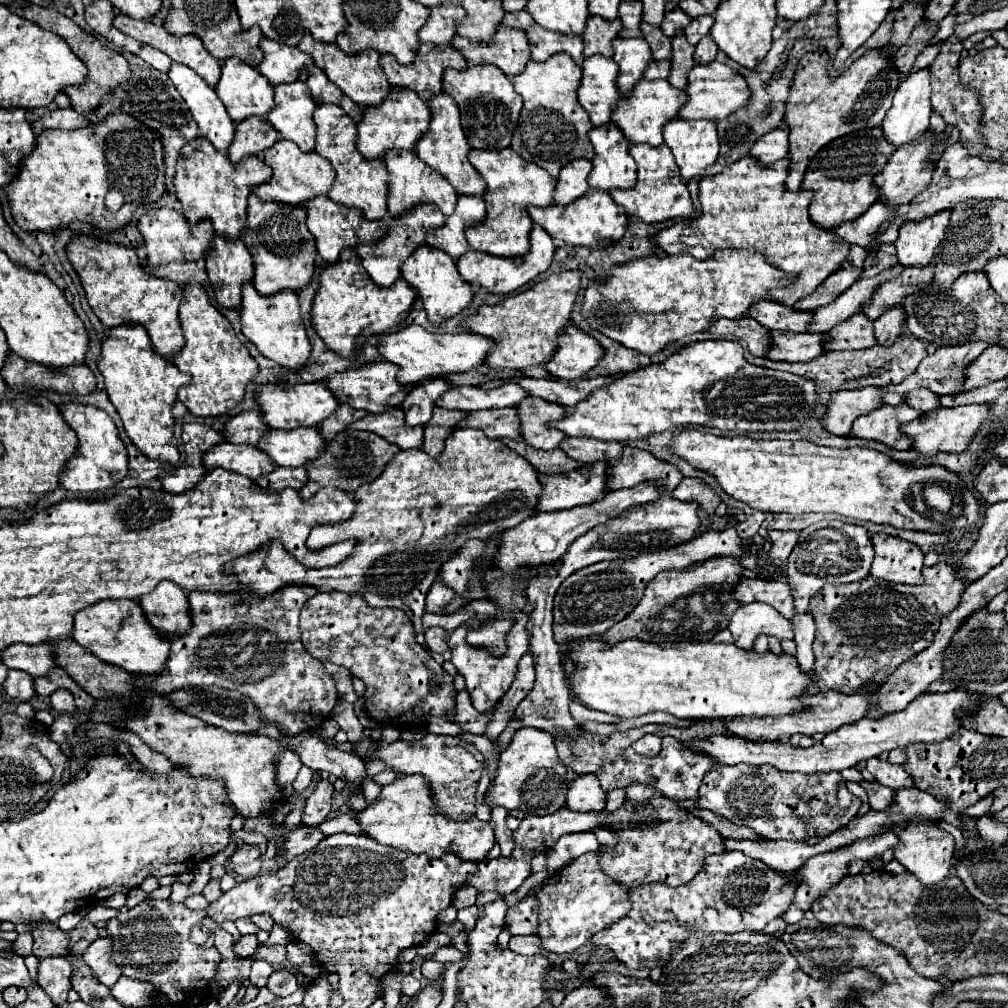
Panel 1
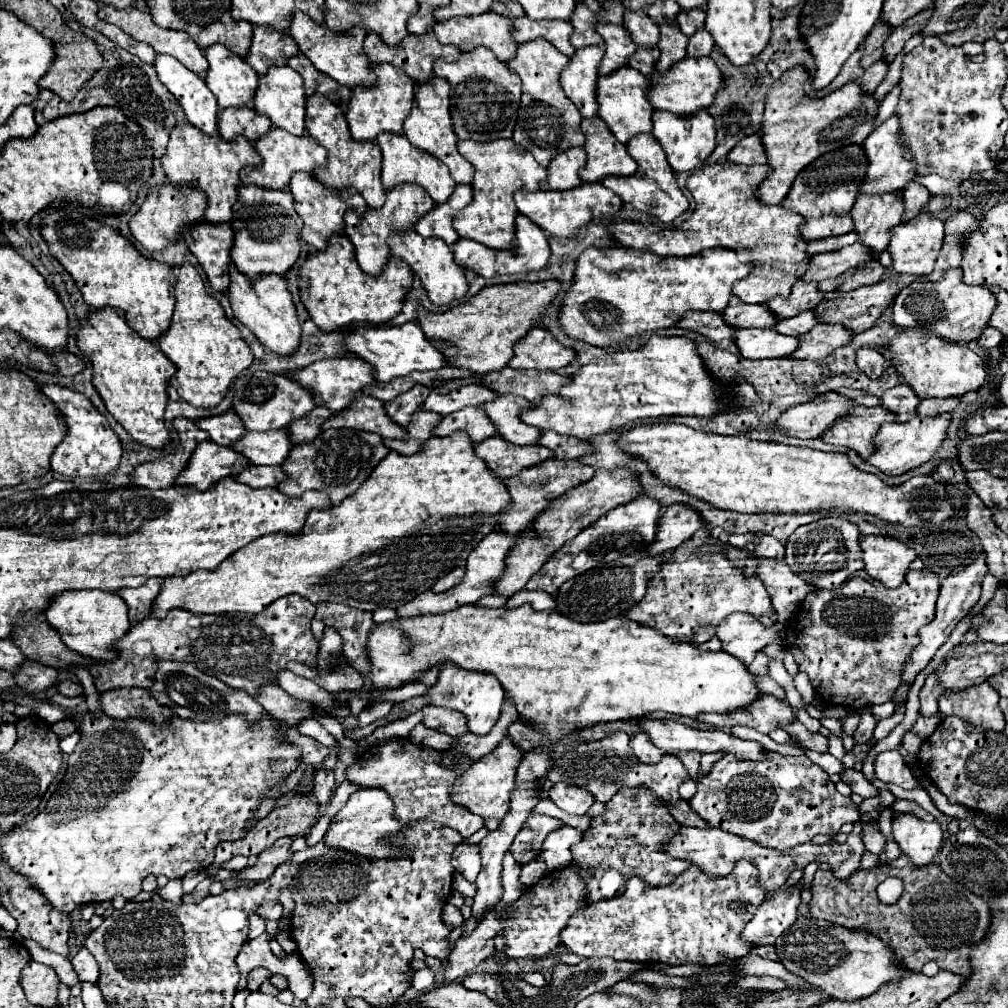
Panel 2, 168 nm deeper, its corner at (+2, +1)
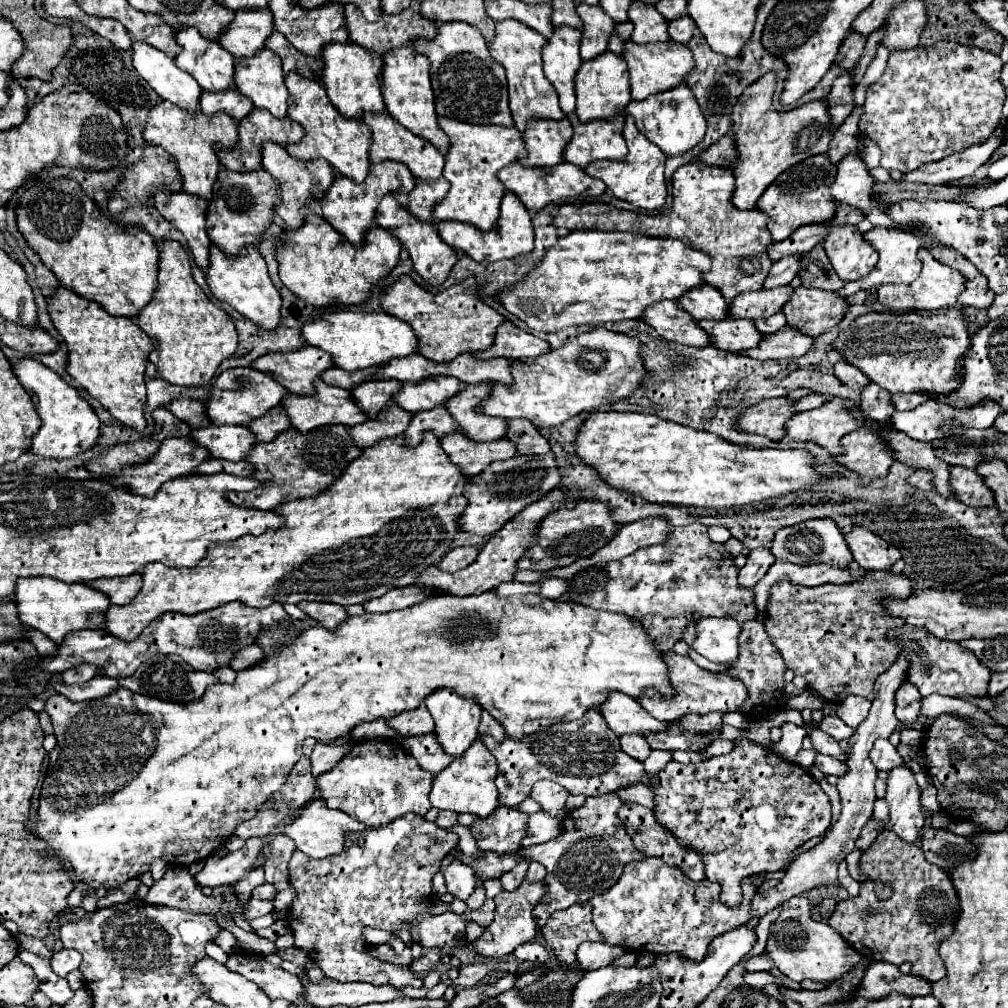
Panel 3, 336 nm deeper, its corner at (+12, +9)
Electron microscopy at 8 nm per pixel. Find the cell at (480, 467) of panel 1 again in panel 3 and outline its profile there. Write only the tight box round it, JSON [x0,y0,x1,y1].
[105,431,469,641]

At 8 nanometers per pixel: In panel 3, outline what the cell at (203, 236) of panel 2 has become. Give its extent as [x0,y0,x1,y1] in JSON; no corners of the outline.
[155,191,209,271]

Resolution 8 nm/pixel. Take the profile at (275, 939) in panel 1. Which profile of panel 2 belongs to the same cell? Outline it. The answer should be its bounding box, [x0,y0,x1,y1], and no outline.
[237,933,281,975]

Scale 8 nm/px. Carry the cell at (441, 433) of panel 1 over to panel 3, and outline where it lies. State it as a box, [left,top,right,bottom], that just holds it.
[351,403,413,449]

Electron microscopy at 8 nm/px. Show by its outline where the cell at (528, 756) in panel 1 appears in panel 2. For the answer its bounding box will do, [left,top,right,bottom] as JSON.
[451,739,523,819]

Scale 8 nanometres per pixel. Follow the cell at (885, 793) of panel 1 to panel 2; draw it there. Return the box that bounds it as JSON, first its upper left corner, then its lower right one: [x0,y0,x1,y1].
[841,769,879,799]

